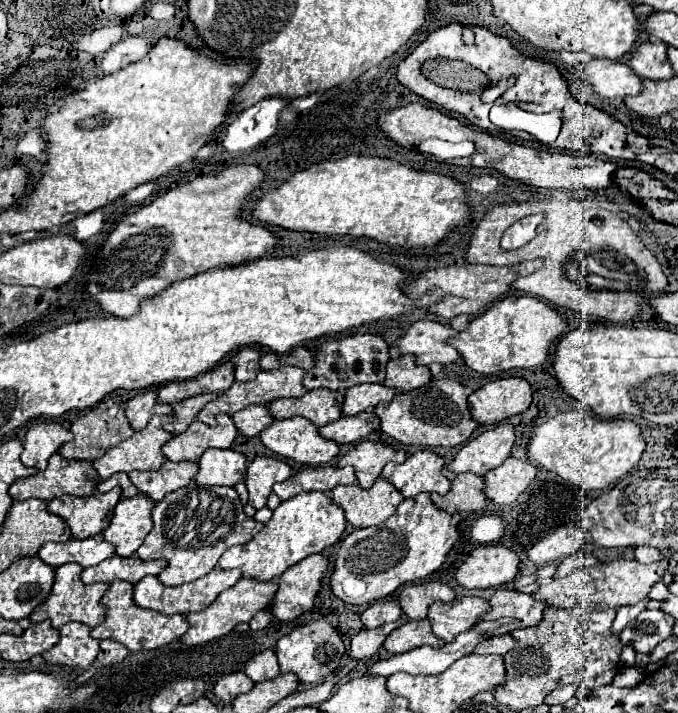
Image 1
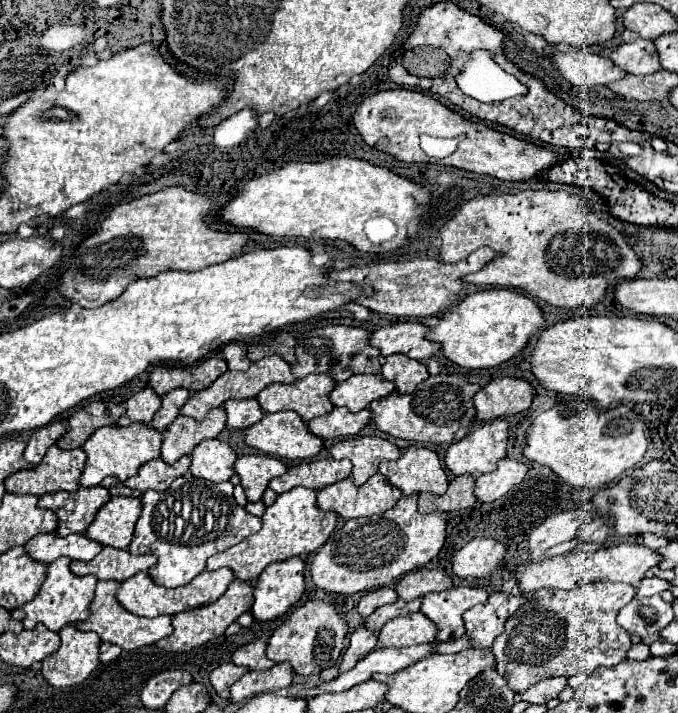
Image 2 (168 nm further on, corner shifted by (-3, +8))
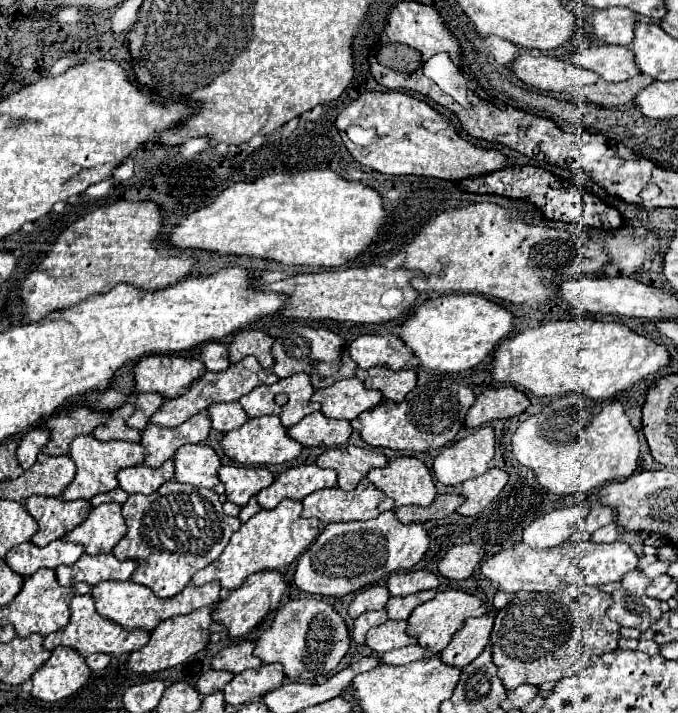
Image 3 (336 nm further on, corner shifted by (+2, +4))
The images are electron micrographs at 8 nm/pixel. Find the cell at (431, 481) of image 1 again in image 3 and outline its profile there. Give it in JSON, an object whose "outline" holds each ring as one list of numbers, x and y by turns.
{"outline":[[409,456,395,458,385,468,371,470,367,480,375,488,383,490,395,502,395,506,427,506,437,496,435,482,427,466,421,460]]}

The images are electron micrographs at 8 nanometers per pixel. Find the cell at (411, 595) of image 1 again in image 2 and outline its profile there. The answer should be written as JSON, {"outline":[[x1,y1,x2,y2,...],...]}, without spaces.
{"outline":[[434,568,434,570,414,570,408,572,398,584,396,584,396,592,402,600,410,602,416,598,422,598,430,592,440,592,440,590,448,590,452,588,452,578,448,578,442,570]]}

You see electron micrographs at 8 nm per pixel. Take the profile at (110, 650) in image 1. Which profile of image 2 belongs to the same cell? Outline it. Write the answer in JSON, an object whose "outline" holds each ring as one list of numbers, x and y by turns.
{"outline":[[102,642,100,660,102,660,104,664,106,664,106,662,112,662,112,660,116,660,116,658,120,656,120,652,122,652,120,646,116,646,116,644,112,644,112,642]]}

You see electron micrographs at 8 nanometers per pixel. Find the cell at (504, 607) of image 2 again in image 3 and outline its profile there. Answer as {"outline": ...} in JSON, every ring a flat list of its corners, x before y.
{"outline":[[487,612,481,618,467,620,463,632,459,632,459,636,455,636,455,640,451,640,451,644,441,654,441,660,457,668,465,668,471,660,475,660,479,652,483,652,483,648,489,644,493,618,495,612]]}

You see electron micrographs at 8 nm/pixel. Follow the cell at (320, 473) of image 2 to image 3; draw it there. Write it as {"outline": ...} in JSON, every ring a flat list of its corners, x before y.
{"outline":[[317,464,295,466,281,472,271,486,263,488,257,494,257,502,261,508,275,508,285,498,303,500,307,494,315,490,333,486,335,486,335,472,325,468,321,470]]}

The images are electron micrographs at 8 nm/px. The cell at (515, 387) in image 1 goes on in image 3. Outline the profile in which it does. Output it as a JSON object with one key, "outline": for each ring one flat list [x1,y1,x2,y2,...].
{"outline":[[513,386,489,388,475,398,473,408,467,412,465,426,477,428,491,420,511,418,511,416,521,414,527,406,529,406,529,398]]}

